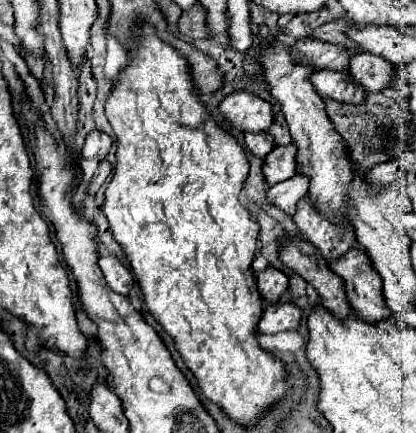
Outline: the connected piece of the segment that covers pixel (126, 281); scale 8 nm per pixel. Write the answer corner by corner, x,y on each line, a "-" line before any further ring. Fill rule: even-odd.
105,256
105,258
99,258
99,268
103,270
111,290
115,290
123,296
129,294
129,290
133,286
133,274
129,272
127,266
123,266
115,256

